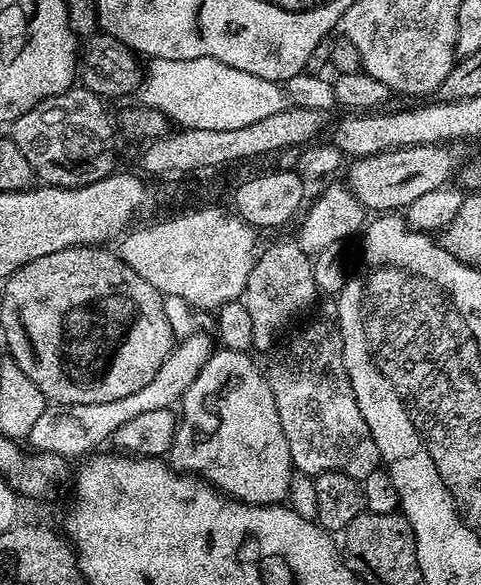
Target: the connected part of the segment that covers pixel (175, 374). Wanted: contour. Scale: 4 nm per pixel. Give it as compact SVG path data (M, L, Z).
M190 335L187 339L179 338L164 365L160 365L156 377L152 377L152 381L148 381L144 389L136 389L136 393L128 393L128 397L120 397L120 401L100 401L100 405L47 405L44 413L40 413L40 418L32 424L28 436L29 446L38 453L63 457L78 454L81 456L91 449L101 448L98 446L105 439L106 442L113 440L116 429L132 421L132 417L140 417L140 413L149 413L152 409L173 408L181 400L188 385L196 381L196 373L200 373L200 369L210 360L211 354L212 346L210 347L208 336Z

